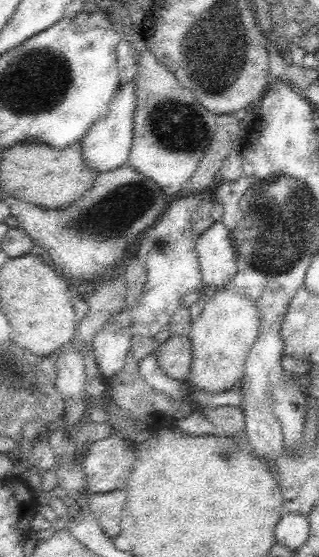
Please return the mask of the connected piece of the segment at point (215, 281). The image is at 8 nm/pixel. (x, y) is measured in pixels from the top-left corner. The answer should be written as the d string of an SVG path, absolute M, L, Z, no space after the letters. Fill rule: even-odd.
M214 222L195 241L202 276L202 288L206 286L222 289L237 272L239 260L236 243L229 229L221 222Z

